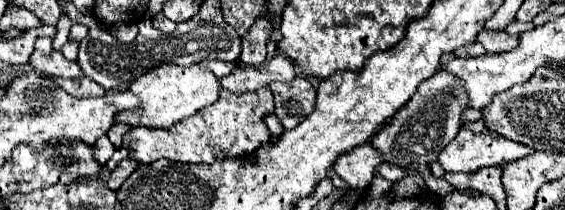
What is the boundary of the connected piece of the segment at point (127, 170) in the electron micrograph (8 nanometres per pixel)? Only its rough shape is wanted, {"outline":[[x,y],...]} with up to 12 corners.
{"outline":[[124,159],[108,177],[108,189],[120,185],[138,169],[136,161]]}

